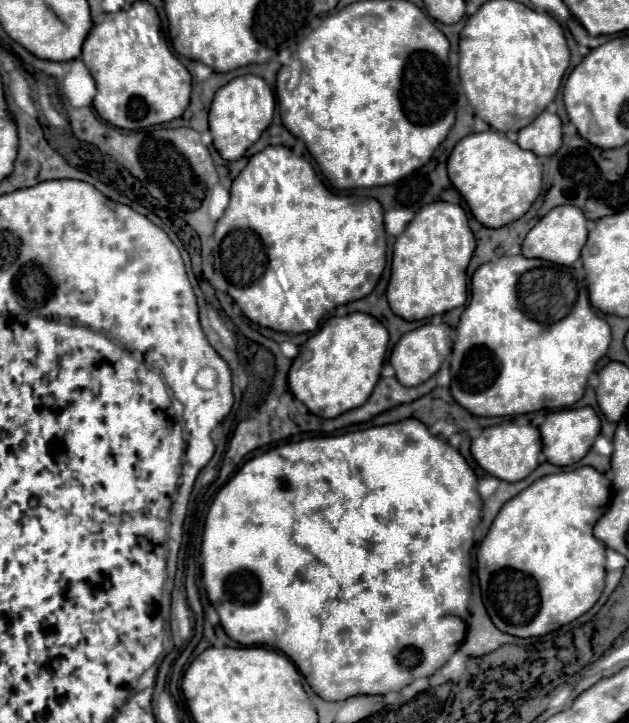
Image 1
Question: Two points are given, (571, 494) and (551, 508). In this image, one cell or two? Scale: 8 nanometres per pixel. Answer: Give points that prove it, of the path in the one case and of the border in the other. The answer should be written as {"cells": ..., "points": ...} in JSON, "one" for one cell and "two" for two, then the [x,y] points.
{"cells":"one","points":[[561,500]]}

